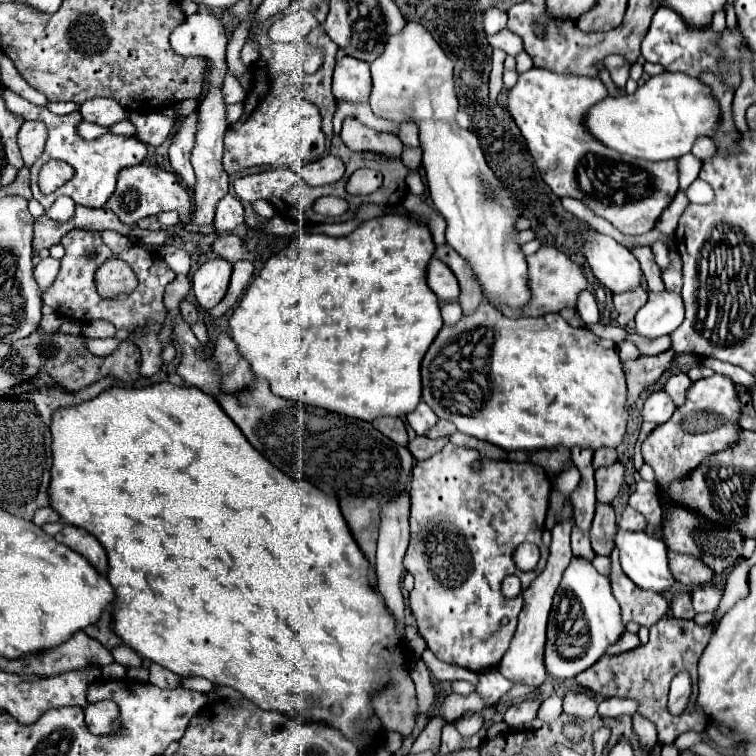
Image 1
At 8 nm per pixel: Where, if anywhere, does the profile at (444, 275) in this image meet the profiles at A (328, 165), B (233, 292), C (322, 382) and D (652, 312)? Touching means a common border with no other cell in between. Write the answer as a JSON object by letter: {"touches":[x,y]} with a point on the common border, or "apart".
{"A":"apart","B":"apart","C":{"touches":[427,282]},"D":"apart"}

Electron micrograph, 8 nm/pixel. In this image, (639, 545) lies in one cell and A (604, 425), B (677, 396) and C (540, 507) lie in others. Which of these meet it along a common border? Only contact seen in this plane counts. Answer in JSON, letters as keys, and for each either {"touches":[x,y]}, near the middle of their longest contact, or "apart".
{"A":"apart","B":"apart","C":"apart"}

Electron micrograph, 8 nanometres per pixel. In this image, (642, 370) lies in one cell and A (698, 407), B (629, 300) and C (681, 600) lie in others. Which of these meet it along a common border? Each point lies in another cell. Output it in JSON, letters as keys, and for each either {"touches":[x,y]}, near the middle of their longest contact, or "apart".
{"A":"apart","B":"apart","C":"apart"}

